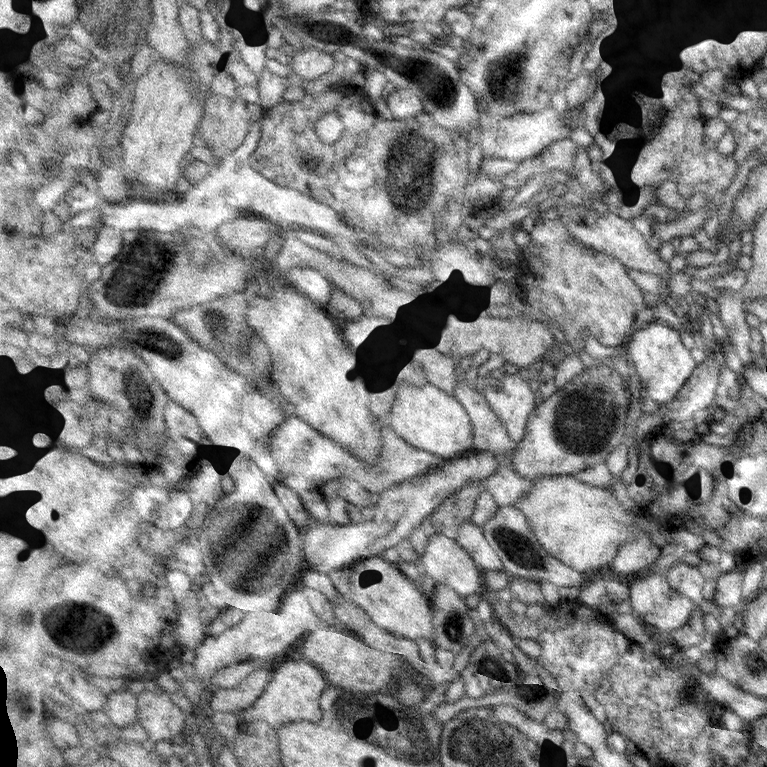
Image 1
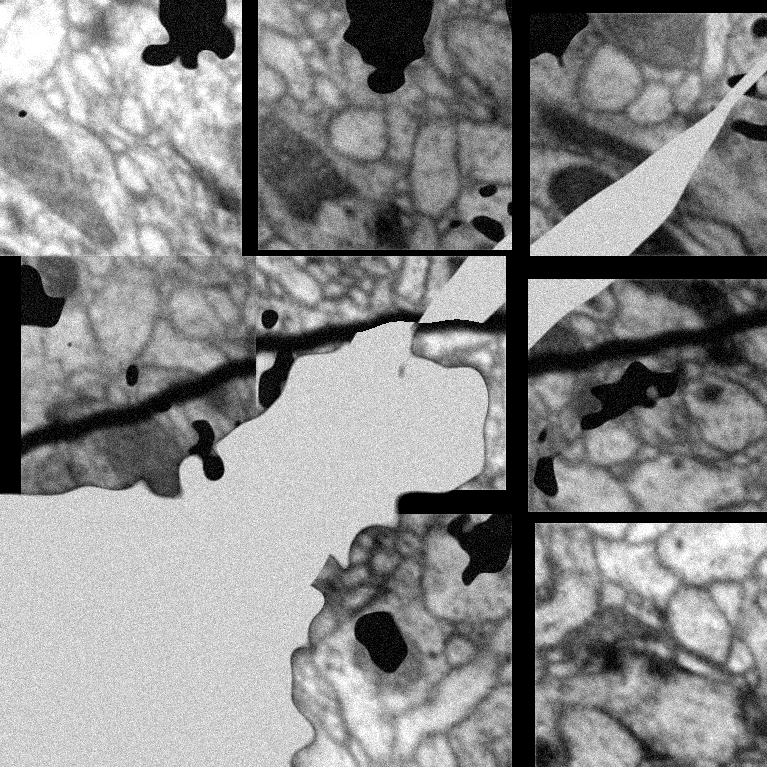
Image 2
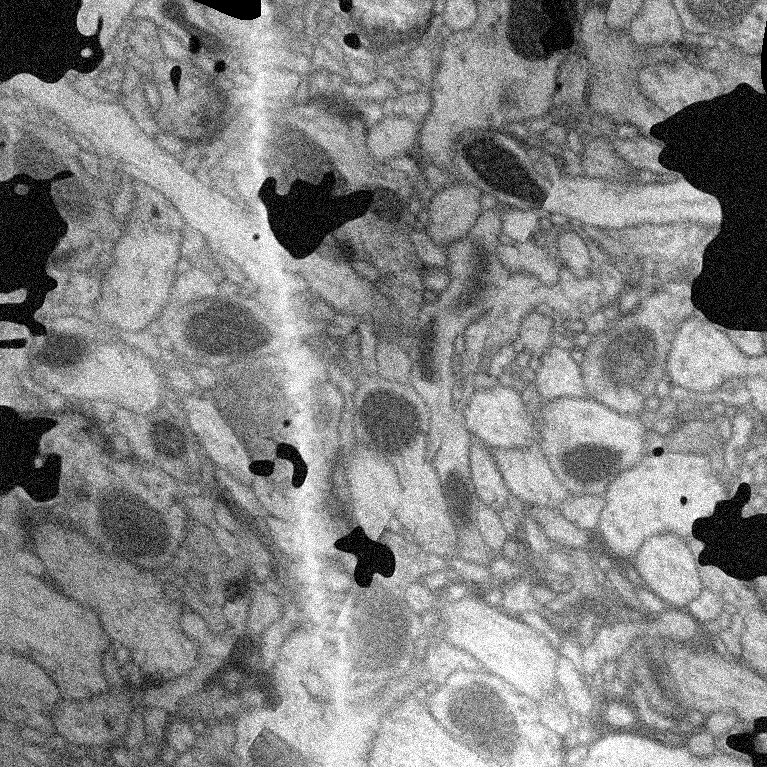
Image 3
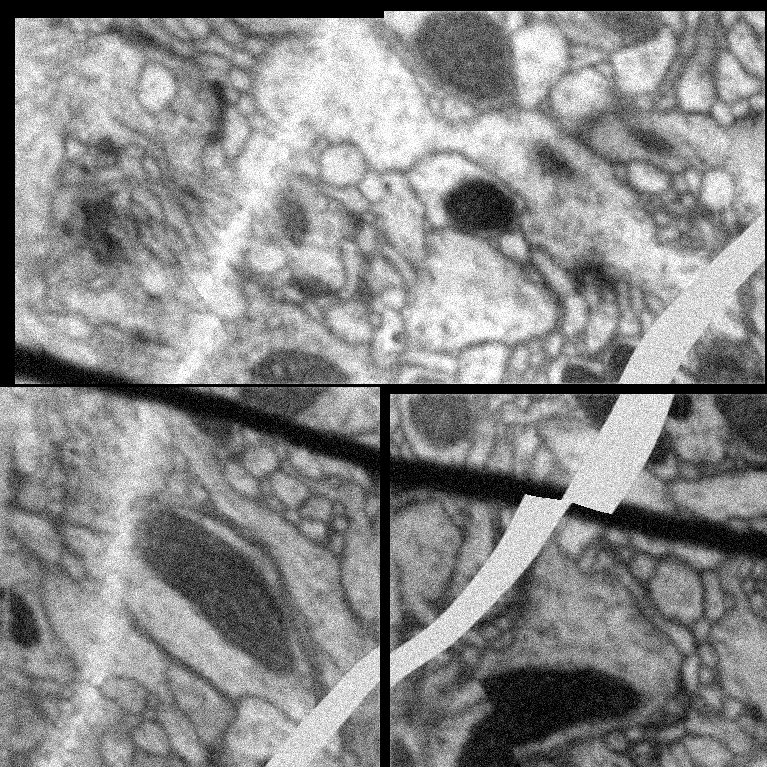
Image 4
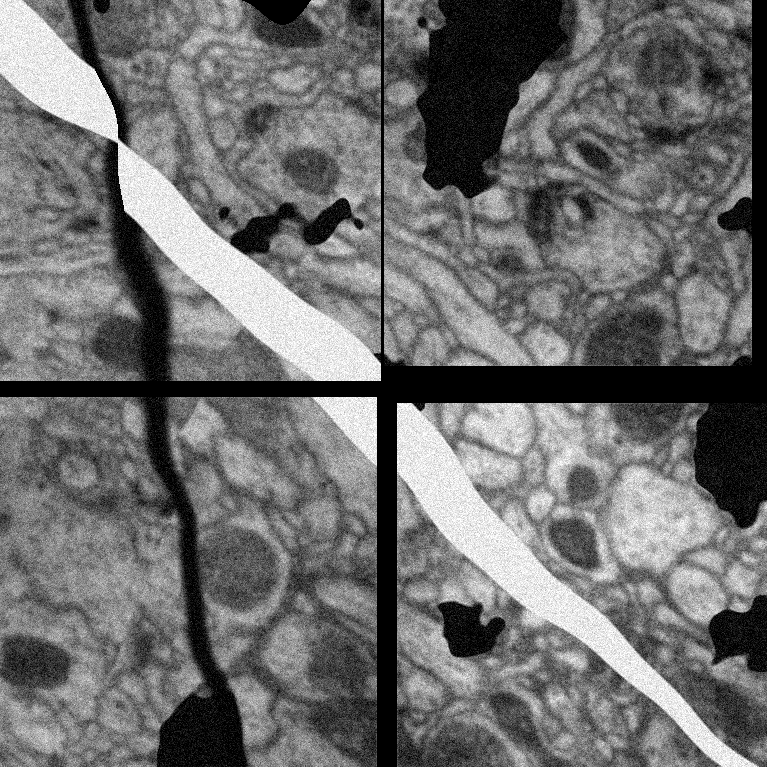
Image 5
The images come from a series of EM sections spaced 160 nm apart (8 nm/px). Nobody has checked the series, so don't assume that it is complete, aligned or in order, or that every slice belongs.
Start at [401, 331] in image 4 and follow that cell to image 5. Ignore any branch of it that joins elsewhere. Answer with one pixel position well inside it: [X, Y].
[530, 89]

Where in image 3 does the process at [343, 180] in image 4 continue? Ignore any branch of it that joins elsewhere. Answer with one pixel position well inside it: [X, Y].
[396, 135]

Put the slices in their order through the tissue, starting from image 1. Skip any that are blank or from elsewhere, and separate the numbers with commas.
1, 5, 3, 2, 4

